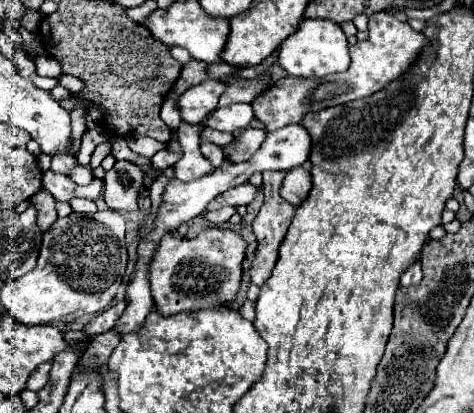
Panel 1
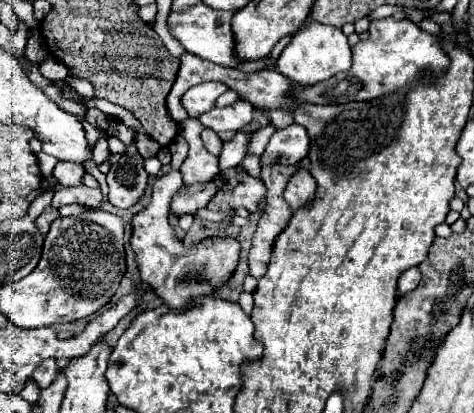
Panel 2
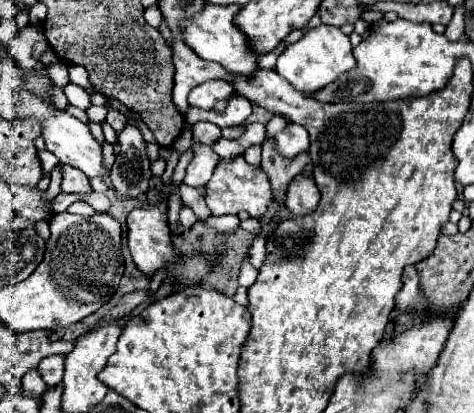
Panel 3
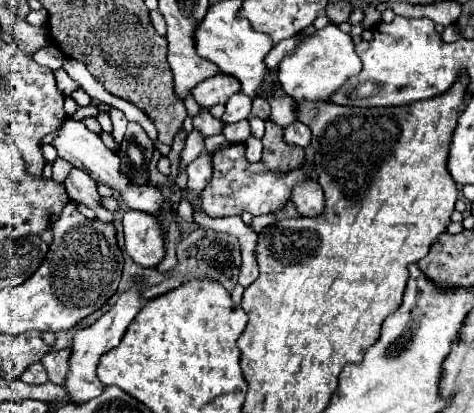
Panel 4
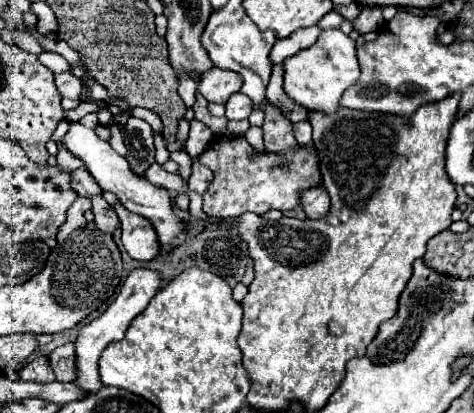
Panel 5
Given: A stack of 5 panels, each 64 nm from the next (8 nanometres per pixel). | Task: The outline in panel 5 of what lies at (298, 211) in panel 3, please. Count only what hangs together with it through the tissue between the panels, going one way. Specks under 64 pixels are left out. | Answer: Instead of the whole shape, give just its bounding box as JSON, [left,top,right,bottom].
[302,188,330,218]

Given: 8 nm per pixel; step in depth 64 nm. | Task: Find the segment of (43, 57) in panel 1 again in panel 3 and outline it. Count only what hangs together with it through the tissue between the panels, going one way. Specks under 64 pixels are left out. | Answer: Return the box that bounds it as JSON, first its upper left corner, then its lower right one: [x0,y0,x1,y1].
[46,62,70,90]

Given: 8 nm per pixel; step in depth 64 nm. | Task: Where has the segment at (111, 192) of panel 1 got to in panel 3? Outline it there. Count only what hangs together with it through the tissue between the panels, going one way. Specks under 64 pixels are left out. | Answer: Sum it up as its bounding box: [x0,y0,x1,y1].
[112,126,152,198]

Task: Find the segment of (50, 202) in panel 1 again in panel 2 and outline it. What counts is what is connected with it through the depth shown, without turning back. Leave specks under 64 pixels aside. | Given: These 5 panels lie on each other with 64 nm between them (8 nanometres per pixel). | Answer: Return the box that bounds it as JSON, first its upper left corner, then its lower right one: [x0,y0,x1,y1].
[36,208,58,236]

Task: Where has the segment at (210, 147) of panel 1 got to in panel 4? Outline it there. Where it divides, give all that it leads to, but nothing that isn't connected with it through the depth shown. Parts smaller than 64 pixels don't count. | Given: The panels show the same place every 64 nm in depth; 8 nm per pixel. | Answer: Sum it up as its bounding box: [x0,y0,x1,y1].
[194,106,224,136]

